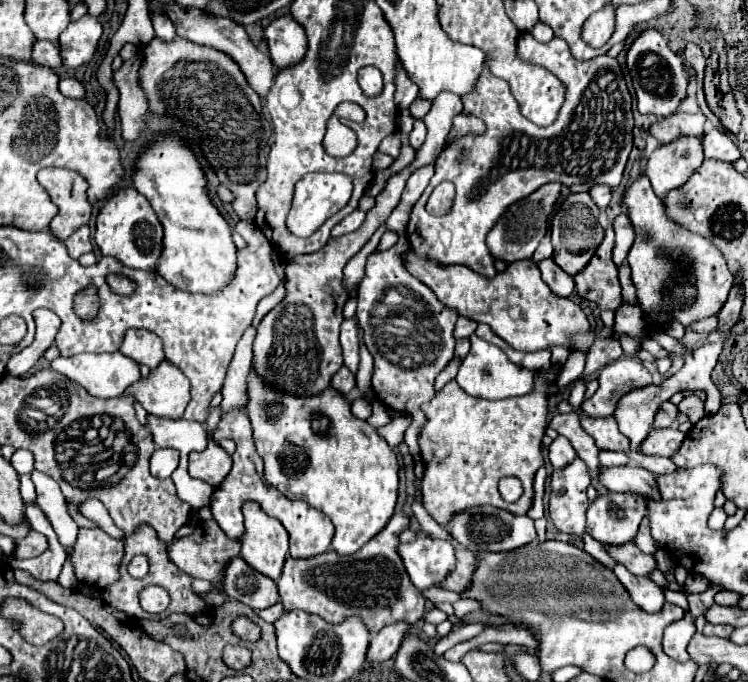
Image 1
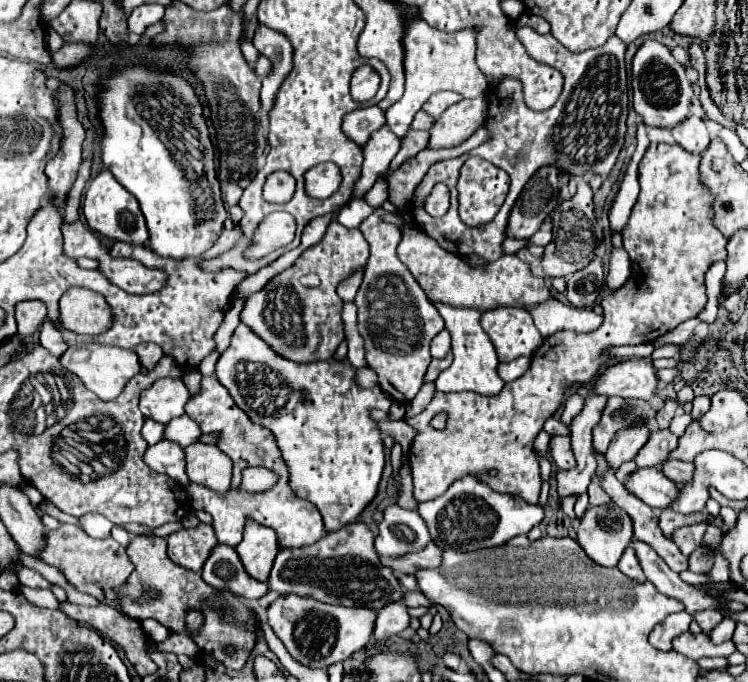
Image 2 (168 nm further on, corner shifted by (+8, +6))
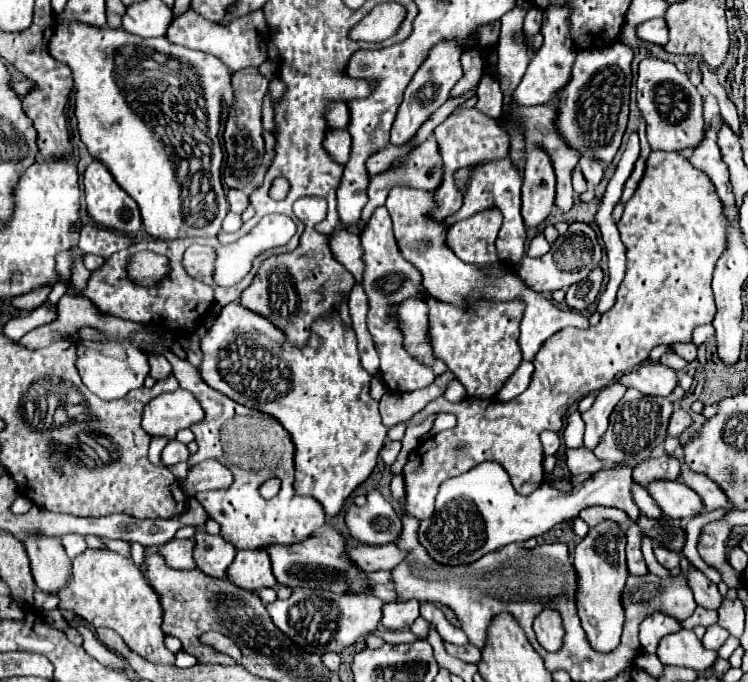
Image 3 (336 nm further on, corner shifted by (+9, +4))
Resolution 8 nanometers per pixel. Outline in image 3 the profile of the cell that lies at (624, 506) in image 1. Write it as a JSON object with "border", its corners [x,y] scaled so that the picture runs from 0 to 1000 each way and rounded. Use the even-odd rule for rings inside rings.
{"border":[[[805,762],[799,771],[789,774],[783,789],[767,804],[767,833],[773,839],[773,900],[789,947],[802,956],[821,953],[832,930],[834,894],[829,889],[829,874],[840,848],[834,801],[837,777],[818,762]]]}

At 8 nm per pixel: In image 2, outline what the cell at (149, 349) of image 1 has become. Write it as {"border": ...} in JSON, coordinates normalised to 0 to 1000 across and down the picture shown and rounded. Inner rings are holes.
{"border":[[[202,501],[189,504],[186,510],[180,510],[180,516],[183,516],[189,534],[191,534],[197,543],[205,543],[207,534],[210,534],[210,531],[215,528],[215,522],[218,522],[218,513],[215,513],[210,504],[202,504]]]}

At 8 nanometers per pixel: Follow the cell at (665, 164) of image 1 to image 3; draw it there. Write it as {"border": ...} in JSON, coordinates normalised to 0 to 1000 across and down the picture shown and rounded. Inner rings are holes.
{"border":[[[872,220],[864,238],[861,258],[848,287],[837,296],[832,323],[826,326],[826,337],[837,361],[837,408],[826,425],[824,446],[810,460],[805,460],[799,478],[791,478],[786,484],[754,481],[746,490],[735,493],[714,525],[717,543],[711,548],[709,566],[693,584],[687,584],[687,589],[666,589],[666,584],[652,584],[650,589],[644,589],[642,584],[599,589],[596,584],[583,584],[580,589],[575,589],[575,595],[570,595],[570,601],[561,601],[548,616],[548,622],[564,622],[572,610],[583,604],[602,604],[612,613],[612,622],[604,630],[583,636],[567,651],[561,648],[559,657],[545,669],[537,692],[543,710],[545,754],[556,757],[559,762],[575,760],[575,754],[580,751],[580,730],[588,710],[599,701],[615,698],[618,692],[650,674],[666,677],[679,692],[684,713],[693,724],[711,724],[727,704],[727,663],[719,645],[725,630],[746,633],[751,628],[754,604],[762,592],[767,592],[786,575],[797,575],[813,566],[826,548],[834,548],[861,531],[874,507],[922,501],[925,484],[930,478],[952,472],[957,449],[949,413],[955,390],[965,375],[965,367],[971,367],[971,320],[965,320],[965,296],[957,284],[957,276],[939,249],[928,246],[909,226]]]}

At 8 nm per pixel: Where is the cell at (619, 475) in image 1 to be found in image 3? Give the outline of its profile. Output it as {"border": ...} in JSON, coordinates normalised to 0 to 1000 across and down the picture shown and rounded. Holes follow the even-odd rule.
{"border":[[[909,704],[869,707],[864,718],[874,730],[874,736],[880,736],[888,757],[917,762],[939,751],[939,733],[933,730],[933,724]]]}

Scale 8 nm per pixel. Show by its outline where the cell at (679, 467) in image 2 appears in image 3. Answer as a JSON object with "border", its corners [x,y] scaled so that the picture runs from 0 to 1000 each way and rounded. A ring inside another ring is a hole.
{"border":[[[912,689],[909,701],[914,704],[914,710],[920,716],[925,716],[939,730],[939,739],[941,739],[944,751],[957,748],[957,745],[979,745],[973,739],[971,727],[965,724],[965,718],[944,695],[933,695],[933,692],[925,692],[925,689]]]}

